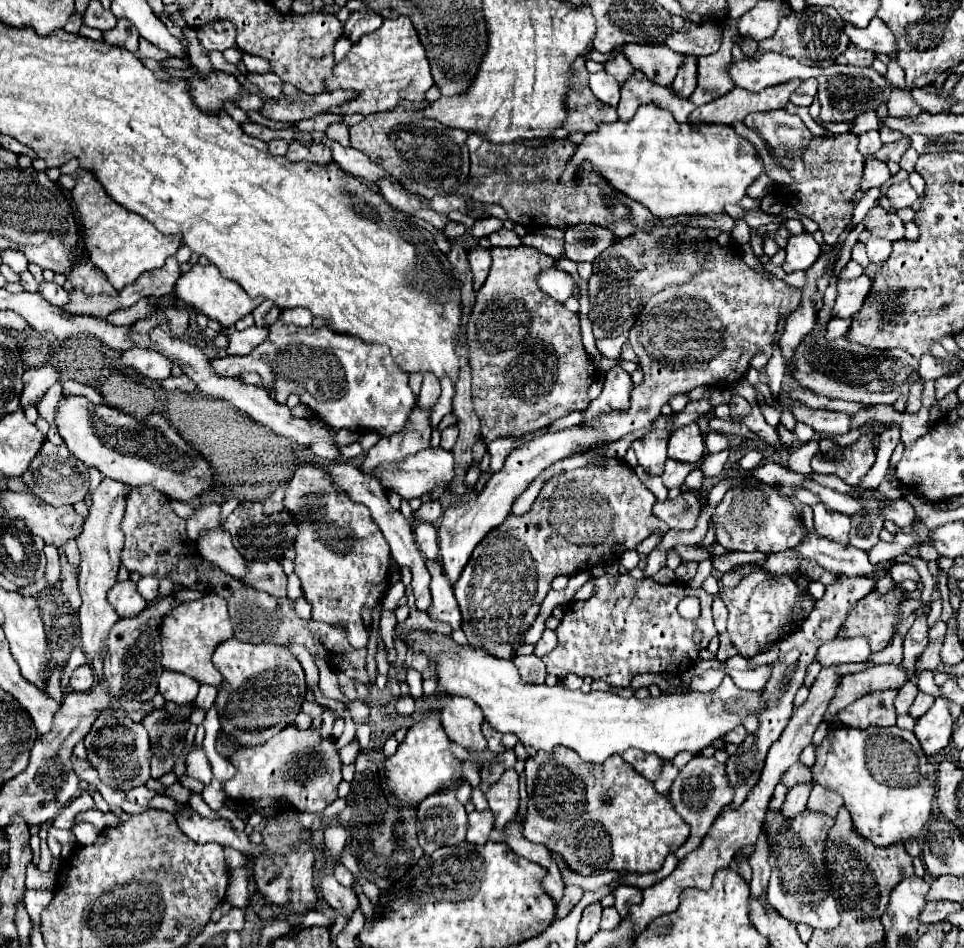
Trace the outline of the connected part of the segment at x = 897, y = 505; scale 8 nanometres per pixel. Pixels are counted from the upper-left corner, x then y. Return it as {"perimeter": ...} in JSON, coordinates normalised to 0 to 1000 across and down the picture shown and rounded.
{"perimeter":[[[929,526],[913,535],[913,543],[919,550],[927,550],[932,556],[944,556],[948,550],[948,537],[940,526]]]}

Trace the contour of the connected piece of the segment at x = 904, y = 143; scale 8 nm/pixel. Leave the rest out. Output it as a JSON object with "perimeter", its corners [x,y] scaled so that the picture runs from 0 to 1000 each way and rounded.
{"perimeter":[[[942,145],[934,147],[934,149],[929,149],[929,151],[915,153],[915,157],[909,161],[909,168],[917,170],[917,172],[921,172],[921,170],[929,170],[929,172],[932,172],[934,166],[936,166],[936,161],[938,161],[942,155],[944,155],[944,147],[942,147]]]}

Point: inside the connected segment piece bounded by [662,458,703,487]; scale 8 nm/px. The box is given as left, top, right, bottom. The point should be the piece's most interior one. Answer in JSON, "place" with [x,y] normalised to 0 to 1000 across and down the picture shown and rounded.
{"place":[699,498]}

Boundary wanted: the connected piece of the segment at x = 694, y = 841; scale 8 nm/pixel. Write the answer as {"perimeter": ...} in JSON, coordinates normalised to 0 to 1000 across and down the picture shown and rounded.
{"perimeter":[[[728,794],[720,796],[703,815],[703,820],[699,822],[697,830],[695,830],[695,845],[699,849],[699,853],[710,862],[710,866],[716,870],[716,883],[712,885],[712,889],[699,900],[703,906],[712,904],[716,898],[724,896],[730,881],[734,879],[737,870],[741,868],[741,864],[747,860],[749,851],[757,847],[757,830],[753,824],[753,813],[751,807],[745,805],[741,799],[730,799]]]}

